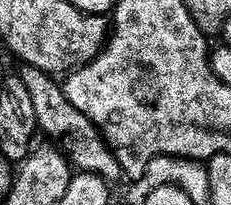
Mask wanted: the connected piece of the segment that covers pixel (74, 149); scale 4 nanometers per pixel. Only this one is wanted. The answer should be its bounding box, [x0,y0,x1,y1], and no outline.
[16,64,121,181]

